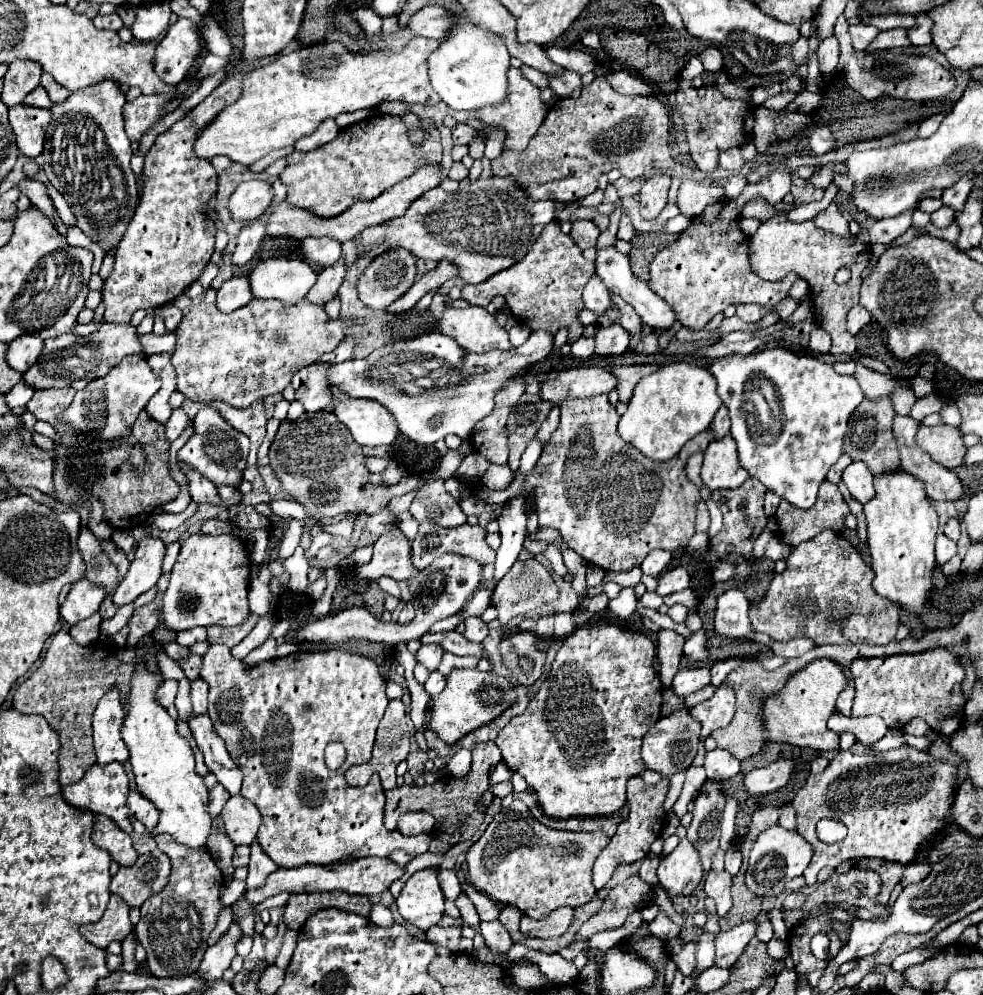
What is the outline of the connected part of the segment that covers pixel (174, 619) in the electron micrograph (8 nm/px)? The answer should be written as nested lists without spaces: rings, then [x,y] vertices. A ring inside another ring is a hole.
[[[193,534],[181,544],[179,558],[171,570],[171,580],[161,600],[161,620],[173,632],[197,626],[239,626],[251,614],[247,604],[249,592],[249,556],[245,542],[235,536]]]

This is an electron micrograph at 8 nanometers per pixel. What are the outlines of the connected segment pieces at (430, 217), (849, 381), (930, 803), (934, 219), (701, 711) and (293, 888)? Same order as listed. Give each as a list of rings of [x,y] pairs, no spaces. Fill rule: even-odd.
[[[521,186],[499,192],[485,190],[477,196],[467,192],[467,198],[465,192],[447,194],[441,188],[433,188],[411,202],[403,216],[363,230],[359,234],[359,256],[375,254],[377,248],[383,248],[383,252],[405,248],[421,260],[441,262],[447,258],[459,268],[459,278],[477,284],[519,262],[537,242],[541,230],[555,220],[555,214],[557,204],[553,200],[535,202]]]
[[[767,348],[745,356],[729,354],[717,358],[709,366],[709,372],[715,376],[717,392],[729,410],[731,436],[737,442],[741,466],[789,504],[811,508],[827,470],[841,456],[849,414],[865,398],[857,380],[853,376],[837,374],[831,364],[825,364],[819,358],[799,356],[785,348]],[[763,380],[773,384],[777,404],[769,406],[769,418],[755,418],[761,410],[749,400],[747,390],[753,386],[759,388]],[[791,420],[793,428],[781,428],[781,424],[791,424]]]
[[[855,742],[849,750],[837,752],[837,756],[829,762],[825,772],[817,776],[809,776],[805,786],[797,792],[793,798],[793,806],[797,810],[797,832],[811,842],[815,854],[811,864],[805,870],[805,880],[807,884],[817,882],[817,874],[823,866],[835,868],[843,860],[853,860],[853,858],[885,858],[893,862],[903,862],[909,864],[915,860],[917,852],[921,850],[921,842],[925,840],[935,840],[935,834],[941,832],[947,822],[949,822],[949,808],[953,804],[953,794],[955,794],[955,778],[957,778],[957,768],[951,764],[945,764],[941,760],[935,760],[929,752],[921,752],[911,746],[901,746],[889,752],[873,752],[869,746]],[[821,818],[833,818],[839,820],[847,826],[847,836],[845,840],[837,844],[823,844],[817,834],[815,826]]]
[[[941,206],[937,212],[931,214],[931,224],[937,228],[947,228],[953,222],[955,222],[955,214],[951,214],[951,208],[947,206]]]
[[[717,688],[709,700],[697,704],[689,712],[701,722],[700,741],[703,741],[709,736],[709,732],[723,728],[731,722],[735,714],[735,694],[731,688]]]
[[[359,858],[355,862],[343,862],[337,864],[335,868],[327,868],[327,866],[297,866],[297,868],[279,868],[273,874],[269,874],[267,882],[263,888],[259,890],[249,890],[245,892],[247,900],[253,904],[263,902],[265,898],[271,898],[275,894],[281,892],[289,892],[289,894],[319,894],[319,892],[347,892],[347,894],[379,894],[383,890],[387,890],[391,886],[393,880],[403,876],[403,868],[397,866],[395,862],[391,862],[389,858]]]

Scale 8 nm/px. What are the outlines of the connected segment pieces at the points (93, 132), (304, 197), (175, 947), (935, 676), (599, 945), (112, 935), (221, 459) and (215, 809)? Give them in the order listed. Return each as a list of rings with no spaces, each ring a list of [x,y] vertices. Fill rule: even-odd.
[[[101,82],[87,90],[73,92],[63,104],[53,104],[53,120],[47,130],[45,148],[43,148],[43,170],[49,182],[63,194],[67,204],[75,214],[75,226],[97,242],[105,254],[109,254],[115,246],[119,246],[129,222],[133,220],[135,206],[139,200],[137,180],[131,170],[131,142],[123,130],[123,106],[125,94],[119,92],[115,82]]]
[[[379,114],[371,116],[367,120],[361,120],[353,126],[347,126],[339,132],[339,136],[311,152],[293,152],[287,156],[287,168],[279,174],[281,182],[287,186],[287,202],[291,206],[299,206],[303,210],[311,210],[323,218],[333,218],[345,212],[355,200],[375,200],[383,190],[395,186],[395,182],[401,182],[403,178],[411,176],[417,168],[423,164],[439,164],[441,162],[441,138],[439,130],[431,120],[421,118],[421,126],[425,132],[425,140],[421,144],[413,144],[409,140],[409,128],[403,122],[401,116],[391,114]]]
[[[157,834],[155,842],[171,860],[171,876],[159,894],[143,902],[141,920],[135,926],[135,934],[147,952],[145,962],[149,972],[159,978],[179,978],[195,974],[199,962],[203,960],[207,938],[217,926],[219,912],[225,908],[221,902],[225,878],[207,848],[191,850],[191,846],[175,842],[169,834]]]
[[[947,646],[919,654],[857,658],[851,664],[851,674],[855,682],[855,700],[851,708],[853,718],[877,714],[889,728],[903,728],[911,718],[919,716],[941,736],[953,736],[963,726],[965,694],[961,684],[965,680],[965,670]]]
[[[635,911],[628,916],[624,925],[614,930],[606,930],[594,934],[587,942],[589,949],[600,949],[606,951],[619,943],[624,939],[632,936],[637,928],[644,922],[640,911]]]
[[[111,894],[109,906],[101,920],[83,926],[81,934],[87,942],[95,944],[97,948],[107,948],[113,940],[125,940],[131,930],[133,926],[129,922],[129,906],[117,894]]]
[[[203,408],[193,420],[193,436],[187,440],[187,444],[177,452],[179,462],[191,466],[193,470],[199,470],[207,480],[221,486],[235,486],[243,478],[243,470],[247,464],[247,452],[249,452],[249,438],[237,430],[233,430],[213,408]]]
[[[217,784],[217,786],[209,792],[209,806],[211,806],[209,812],[211,812],[211,818],[213,818],[213,820],[219,816],[219,810],[225,806],[227,798],[229,798],[229,792],[227,792],[221,784]]]

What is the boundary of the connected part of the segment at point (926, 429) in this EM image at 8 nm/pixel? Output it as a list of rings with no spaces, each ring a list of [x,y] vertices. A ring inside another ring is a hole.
[[[919,426],[917,444],[939,464],[947,468],[963,466],[963,434],[955,426]]]

